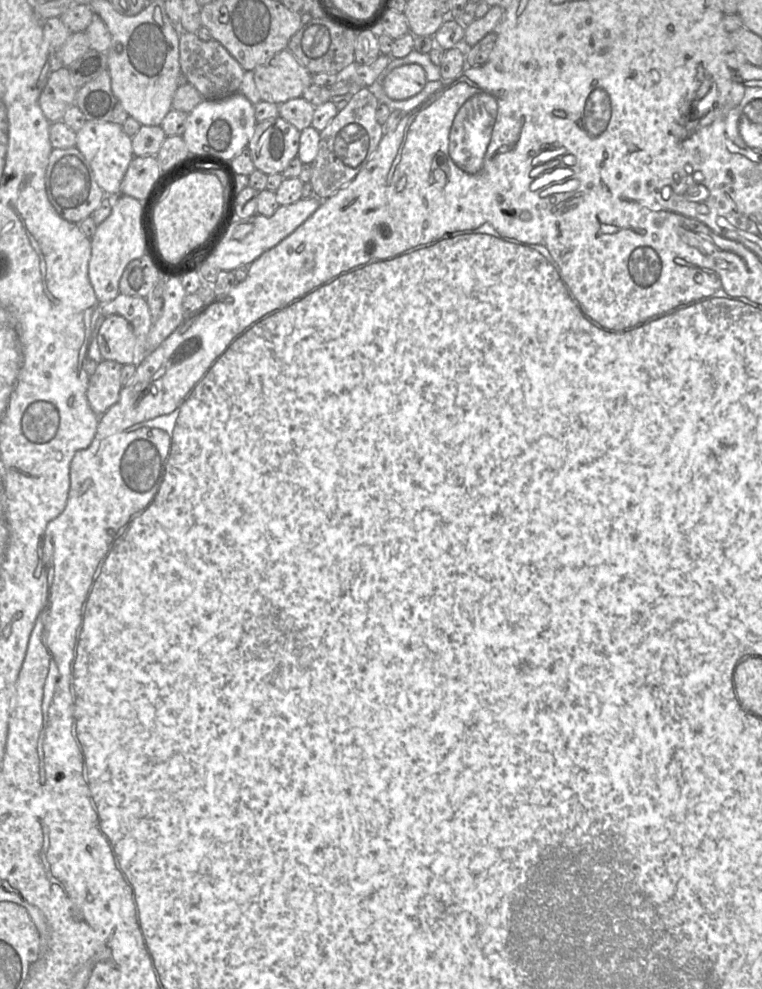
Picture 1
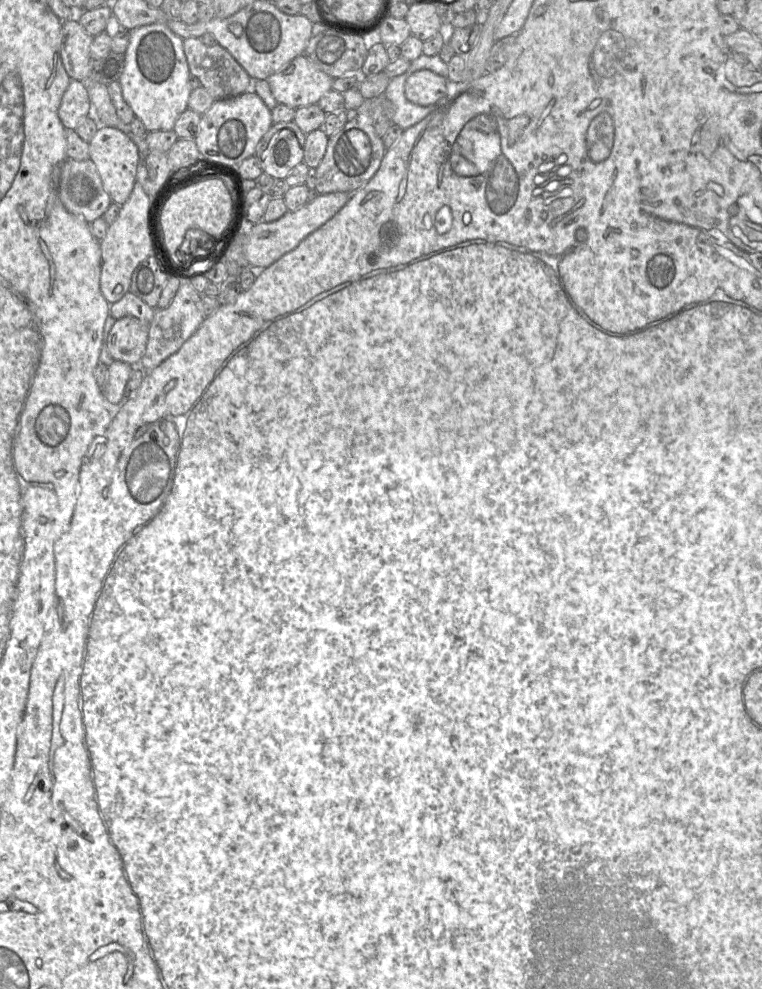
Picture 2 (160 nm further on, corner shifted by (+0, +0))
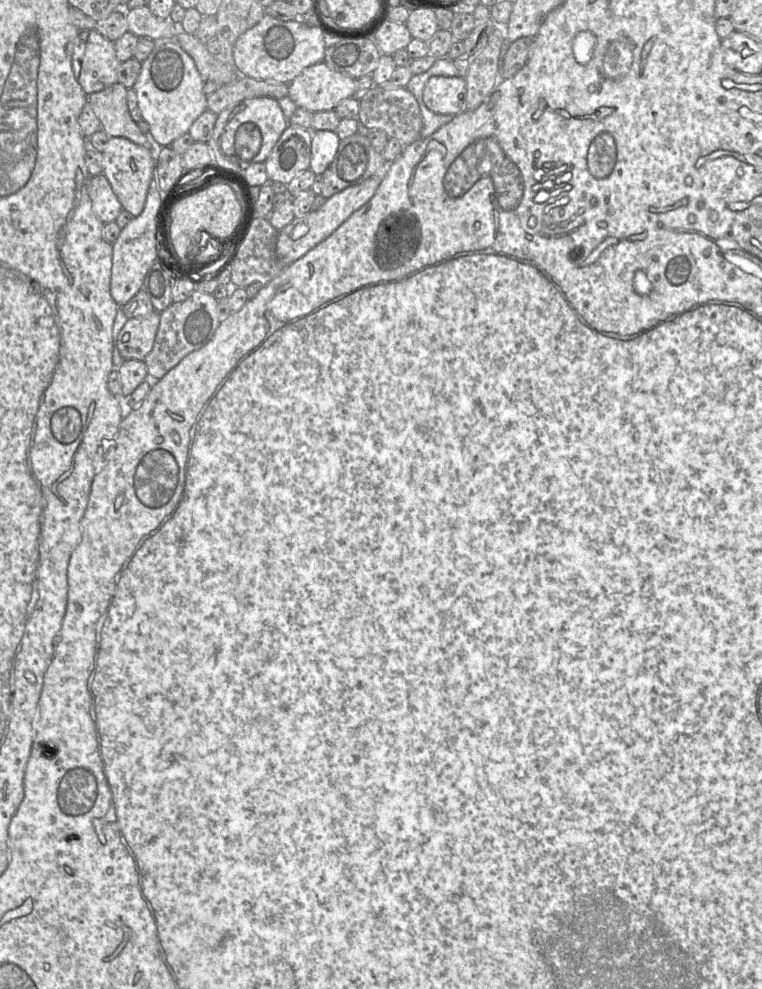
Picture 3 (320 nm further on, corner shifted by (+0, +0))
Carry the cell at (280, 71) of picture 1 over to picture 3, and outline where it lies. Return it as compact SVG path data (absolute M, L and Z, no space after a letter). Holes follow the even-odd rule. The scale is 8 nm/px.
M324 62L305 68L288 86L288 97L297 108L304 108L312 113L334 110L342 100L357 96L356 80L331 69Z

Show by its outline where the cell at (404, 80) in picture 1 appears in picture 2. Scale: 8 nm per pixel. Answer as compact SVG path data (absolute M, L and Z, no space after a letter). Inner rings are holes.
M428 69L412 73L406 80L404 94L415 105L442 105L460 91L468 91L470 85L453 82Z

